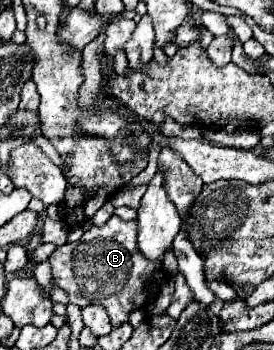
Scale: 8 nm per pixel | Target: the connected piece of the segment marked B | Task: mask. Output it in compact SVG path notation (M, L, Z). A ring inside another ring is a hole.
M111 216L103 228L89 228L77 242L63 244L51 258L53 278L59 288L69 294L69 302L85 308L89 304L105 306L113 328L125 324L133 310L141 310L156 298L161 285L155 283L162 264L147 262L137 246L137 222L125 222Z

